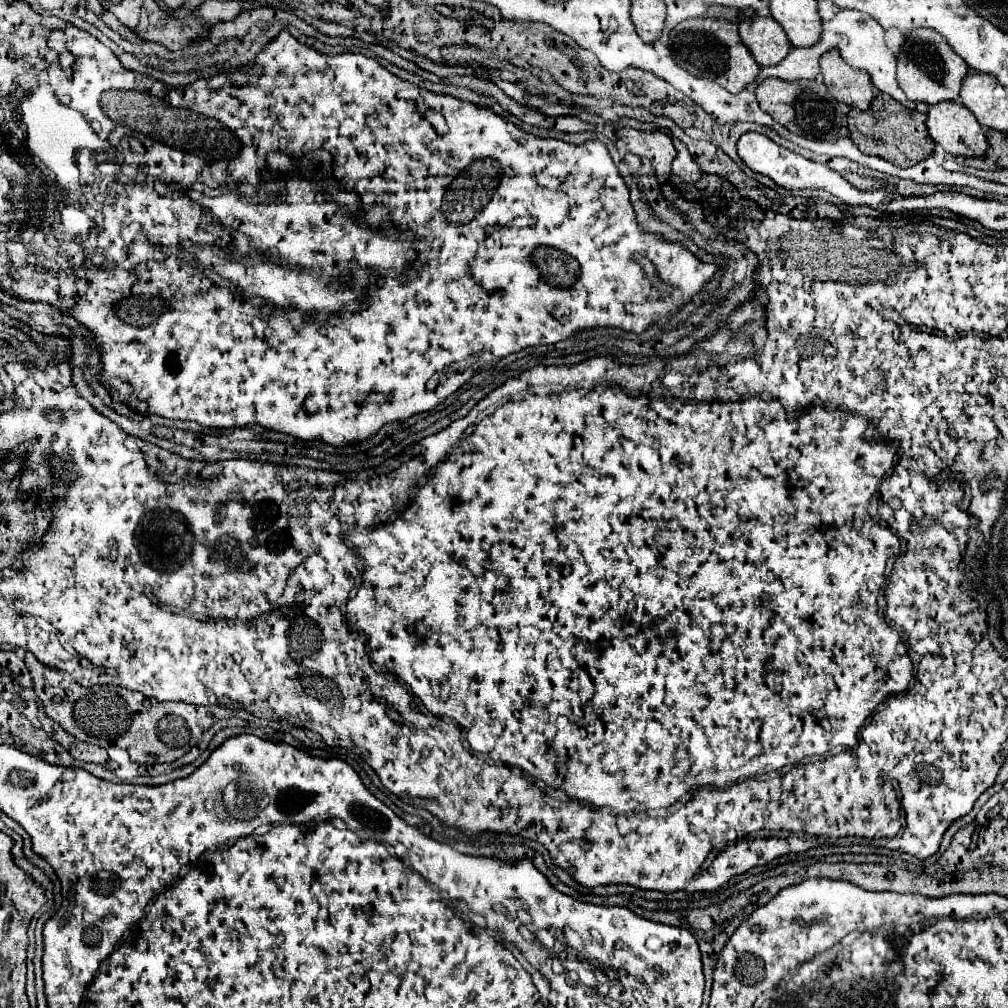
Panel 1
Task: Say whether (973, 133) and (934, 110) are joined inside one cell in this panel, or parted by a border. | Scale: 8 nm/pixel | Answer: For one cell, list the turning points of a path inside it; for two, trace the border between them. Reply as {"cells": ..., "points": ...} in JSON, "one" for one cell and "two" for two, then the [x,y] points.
{"cells":"one","points":[[956,124]]}

